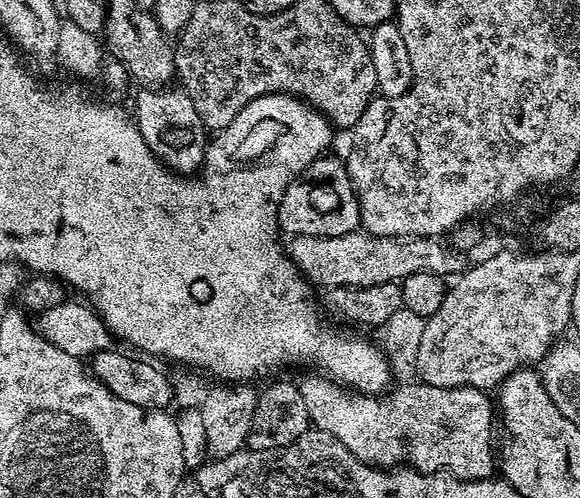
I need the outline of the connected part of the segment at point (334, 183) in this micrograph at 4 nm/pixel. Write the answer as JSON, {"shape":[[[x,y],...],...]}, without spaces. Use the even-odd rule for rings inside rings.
{"shape":[[[333,154],[323,155],[292,180],[281,199],[277,223],[280,231],[289,236],[338,236],[358,231],[361,228],[361,210],[344,159],[336,160]]]}

